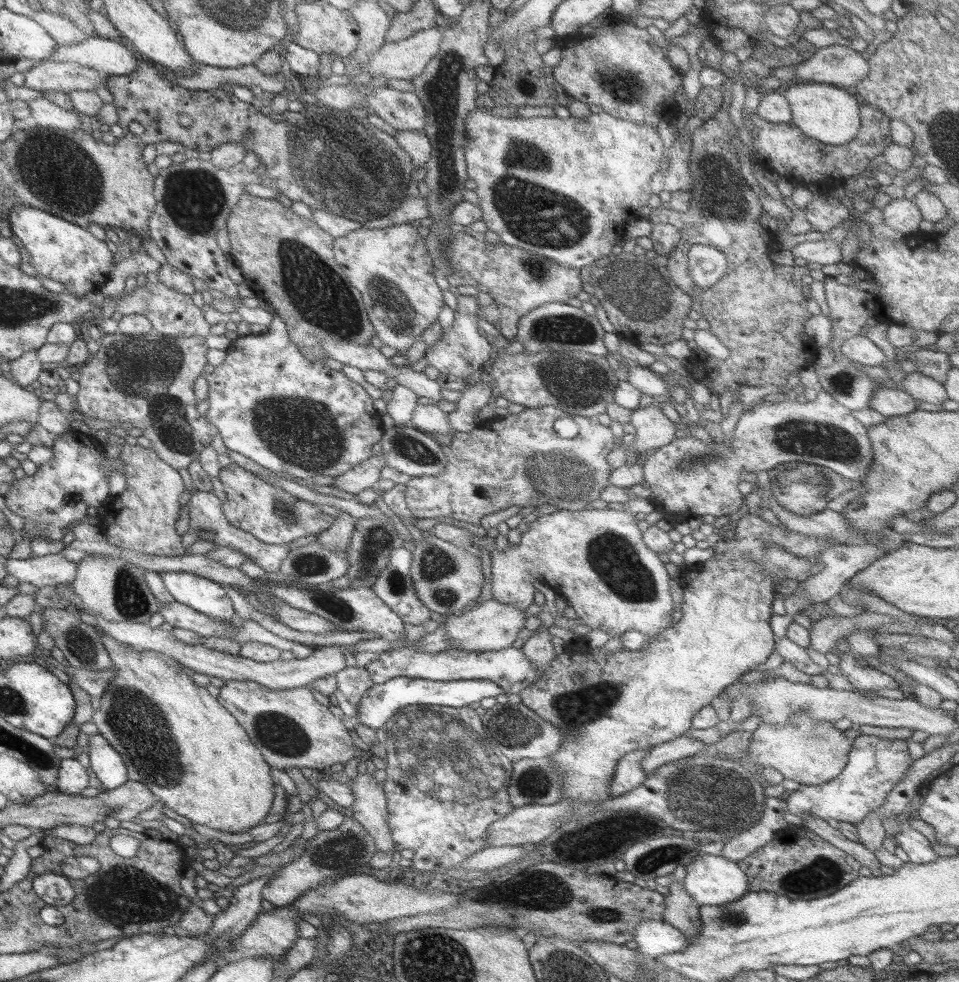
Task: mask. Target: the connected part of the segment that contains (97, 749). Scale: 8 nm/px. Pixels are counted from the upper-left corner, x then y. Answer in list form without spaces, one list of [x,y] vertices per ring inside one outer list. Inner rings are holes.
[[[92,735],[85,749],[90,758],[90,770],[106,790],[121,787],[129,780],[121,754],[102,735]]]

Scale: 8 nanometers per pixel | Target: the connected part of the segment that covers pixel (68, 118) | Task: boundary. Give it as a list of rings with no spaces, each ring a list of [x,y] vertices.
[[[43,94],[31,100],[28,106],[30,107],[31,116],[37,122],[38,127],[73,131],[85,126],[85,120],[80,114],[76,111],[68,112],[56,106]]]

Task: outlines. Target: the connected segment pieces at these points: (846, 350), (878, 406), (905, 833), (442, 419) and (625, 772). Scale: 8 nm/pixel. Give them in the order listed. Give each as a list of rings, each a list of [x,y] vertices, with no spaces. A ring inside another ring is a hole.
[[[864,334],[844,339],[838,349],[850,360],[866,366],[882,366],[888,360],[882,349]]]
[[[880,387],[869,398],[869,407],[885,417],[895,417],[910,414],[917,406],[915,398],[902,389]]]
[[[908,821],[899,822],[895,838],[898,846],[908,854],[908,863],[926,864],[938,857],[932,850],[930,841],[922,832],[916,831]]]
[[[417,402],[408,426],[433,436],[435,439],[448,435],[451,438],[454,436],[454,431],[448,424],[447,413],[432,402],[426,405]]]
[[[641,748],[634,750],[622,756],[618,760],[616,770],[614,770],[614,778],[610,784],[610,792],[612,797],[619,797],[633,788],[641,784],[644,778],[644,771],[642,771],[643,754],[647,753],[651,748]]]

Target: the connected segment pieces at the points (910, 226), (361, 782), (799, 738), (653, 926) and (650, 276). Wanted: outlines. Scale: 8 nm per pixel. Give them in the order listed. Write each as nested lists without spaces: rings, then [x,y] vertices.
[[[905,198],[892,200],[886,208],[882,210],[884,224],[892,230],[905,235],[919,232],[922,214],[918,210],[918,205]]]
[[[356,774],[353,781],[347,781],[354,795],[351,804],[352,818],[355,818],[371,836],[376,851],[394,853],[390,829],[388,828],[387,798],[384,789],[373,776]]]
[[[804,712],[792,715],[786,724],[762,723],[751,734],[747,757],[800,785],[824,784],[836,778],[845,768],[853,743],[832,723],[817,722]]]
[[[652,920],[642,921],[636,925],[633,940],[637,942],[638,946],[636,948],[642,953],[642,956],[651,959],[674,954],[675,952],[682,952],[689,946],[687,936],[684,936],[684,933],[674,925]]]
[[[622,252],[619,255],[611,253],[599,258],[592,266],[581,271],[582,289],[598,298],[600,306],[607,312],[607,317],[618,334],[636,344],[656,344],[664,346],[682,338],[684,318],[692,309],[693,302],[689,295],[678,289],[672,282],[667,269],[655,264],[653,260],[638,257],[633,252]]]

